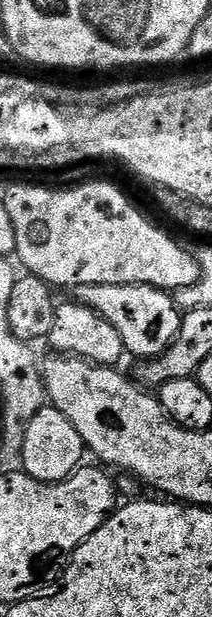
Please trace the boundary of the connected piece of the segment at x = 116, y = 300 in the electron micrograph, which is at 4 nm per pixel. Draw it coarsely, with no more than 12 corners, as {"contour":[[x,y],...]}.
{"contour":[[78,285],[137,360],[164,355],[182,308],[150,285]]}

